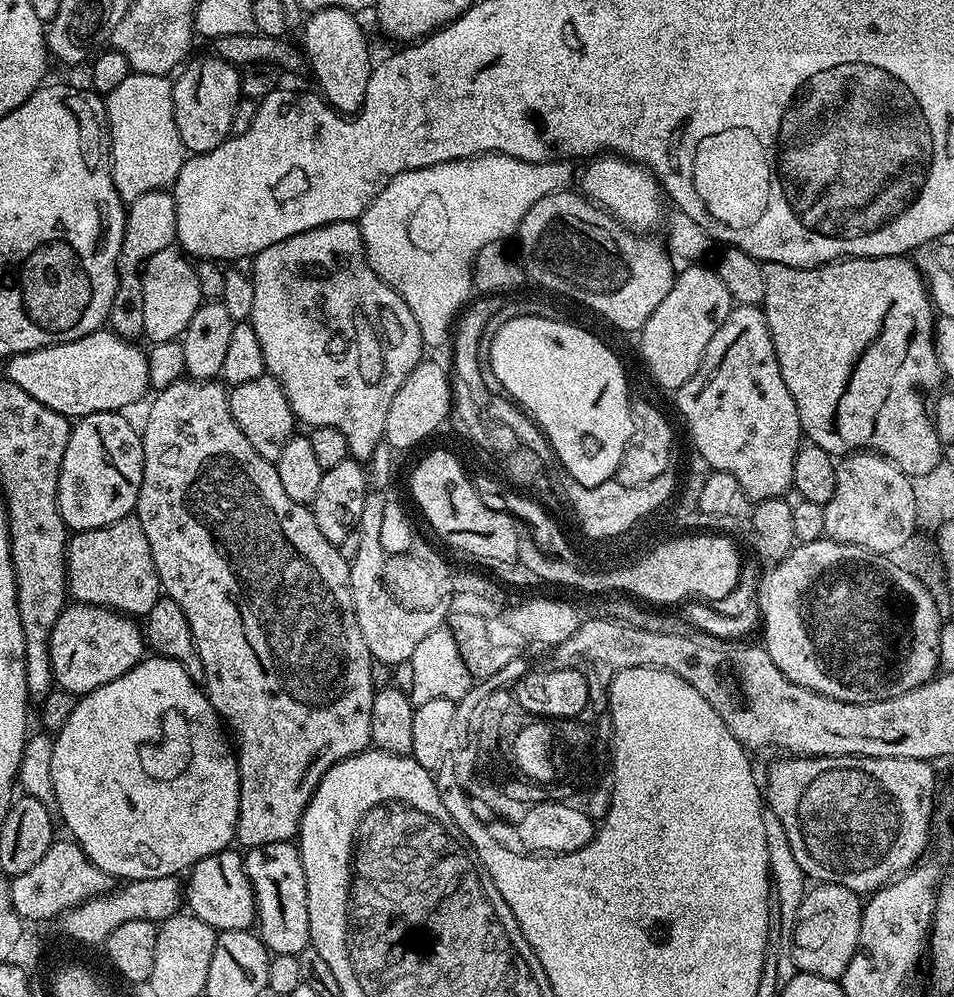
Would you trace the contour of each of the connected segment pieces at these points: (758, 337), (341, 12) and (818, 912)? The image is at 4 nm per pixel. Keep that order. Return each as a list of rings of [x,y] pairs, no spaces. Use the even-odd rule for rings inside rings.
[[[736,304],[732,313],[718,326],[714,338],[710,338],[710,346],[706,346],[706,354],[694,370],[690,382],[686,382],[681,388],[675,389],[676,408],[680,411],[682,419],[688,423],[688,432],[692,435],[692,444],[700,451],[700,456],[709,465],[709,469],[726,474],[734,474],[738,478],[738,486],[745,497],[749,496],[752,502],[769,500],[775,496],[783,497],[784,491],[792,488],[794,478],[794,458],[802,447],[802,433],[800,431],[800,419],[798,418],[798,406],[794,406],[794,398],[790,398],[790,390],[786,390],[786,382],[782,382],[782,370],[778,370],[778,358],[774,354],[774,342],[770,338],[770,326],[766,326],[763,307],[754,304]]]
[[[323,8],[311,13],[304,24],[302,51],[307,67],[312,67],[323,99],[341,114],[359,113],[374,67],[374,60],[368,57],[368,40],[352,16],[355,15],[347,8]]]
[[[819,883],[811,887],[797,912],[796,926],[790,939],[797,971],[837,981],[857,949],[862,912],[861,895],[849,887],[837,883]]]

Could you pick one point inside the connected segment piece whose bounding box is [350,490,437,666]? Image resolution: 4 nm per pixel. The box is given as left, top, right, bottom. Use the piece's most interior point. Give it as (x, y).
(392, 635)

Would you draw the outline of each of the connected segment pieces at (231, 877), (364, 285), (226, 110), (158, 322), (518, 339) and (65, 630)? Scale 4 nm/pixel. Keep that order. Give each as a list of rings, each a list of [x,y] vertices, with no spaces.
[[[225,850],[202,858],[187,873],[186,908],[217,933],[247,932],[257,923],[256,895],[244,869],[243,855]]]
[[[355,220],[318,226],[314,230],[294,234],[282,242],[274,242],[274,246],[266,246],[266,250],[258,253],[251,264],[250,279],[254,286],[254,310],[250,323],[254,326],[254,334],[258,334],[258,343],[262,346],[262,358],[267,375],[274,377],[282,386],[292,412],[301,425],[308,424],[307,426],[312,428],[334,426],[345,435],[351,459],[368,462],[374,454],[375,447],[384,440],[386,414],[390,414],[390,402],[394,402],[398,386],[402,386],[402,382],[410,378],[410,370],[414,370],[414,366],[418,366],[426,356],[422,330],[418,330],[418,322],[414,322],[410,306],[406,306],[404,299],[385,280],[378,278],[378,274],[368,265],[368,256],[364,252],[364,239],[360,233],[359,223]]]
[[[209,54],[201,60],[189,59],[179,75],[172,80],[174,118],[178,122],[178,134],[189,153],[214,150],[232,135],[234,110],[236,103],[242,99],[240,74],[241,69],[237,65],[226,62],[215,54]]]
[[[176,246],[158,250],[158,254],[154,254],[144,263],[142,275],[146,318],[144,336],[150,338],[152,344],[183,337],[186,326],[190,326],[190,318],[194,318],[202,303],[200,283],[196,277],[193,261]]]
[[[518,317],[510,322],[506,322],[506,326],[502,326],[502,330],[498,330],[498,334],[494,334],[494,346],[490,346],[490,362],[494,374],[498,374],[498,382],[502,382],[505,393],[510,397],[513,396],[522,407],[525,408],[527,415],[535,421],[535,424],[543,432],[548,442],[549,449],[560,459],[560,464],[569,472],[571,479],[576,481],[582,487],[588,489],[598,487],[608,480],[613,479],[618,470],[618,452],[616,452],[616,428],[624,428],[624,420],[629,420],[632,416],[632,396],[628,392],[628,376],[624,373],[624,368],[620,365],[620,360],[595,336],[592,332],[587,332],[584,328],[579,328],[576,324],[570,324],[567,319],[562,321],[550,321],[544,317]]]
[[[72,602],[62,610],[58,622],[54,622],[54,630],[48,639],[48,653],[55,687],[62,691],[83,694],[98,690],[98,686],[106,686],[106,682],[114,682],[114,678],[126,674],[135,664],[145,659],[146,641],[141,625],[131,615],[120,610],[102,608],[99,604]]]

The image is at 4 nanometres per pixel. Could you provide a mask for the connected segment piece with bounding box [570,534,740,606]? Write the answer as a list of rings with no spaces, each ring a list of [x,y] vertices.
[[[680,534],[665,539],[664,544],[657,546],[656,556],[648,556],[648,560],[644,560],[640,568],[632,568],[632,572],[616,572],[616,576],[577,576],[572,572],[571,587],[581,588],[584,592],[592,592],[591,594],[611,590],[616,594],[639,598],[652,606],[679,605],[681,602],[695,600],[720,602],[716,600],[726,599],[740,580],[739,550],[726,537],[720,536],[724,534],[688,535]]]

